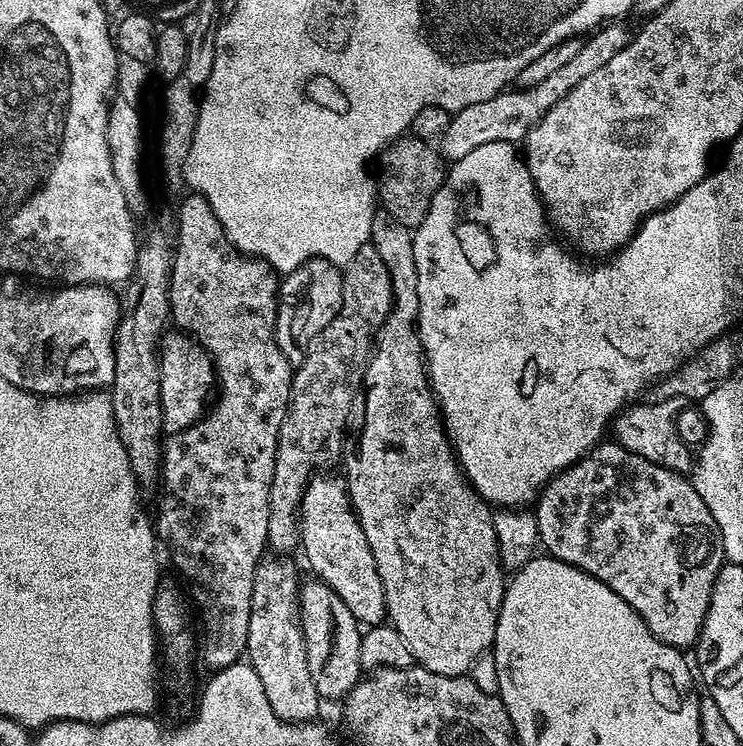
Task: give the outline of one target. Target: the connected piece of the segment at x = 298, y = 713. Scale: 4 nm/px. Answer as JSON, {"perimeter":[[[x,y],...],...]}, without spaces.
{"perimeter":[[[268,556],[256,567],[254,590],[247,634],[246,658],[262,681],[270,710],[291,724],[306,724],[317,719],[322,707],[318,690],[314,690],[306,661],[304,635],[299,616],[300,577],[288,558]]]}

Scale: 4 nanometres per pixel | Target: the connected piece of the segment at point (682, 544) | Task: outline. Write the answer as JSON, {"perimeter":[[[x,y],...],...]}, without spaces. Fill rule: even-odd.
{"perimeter":[[[601,442],[595,448],[591,448],[578,463],[571,464],[548,482],[535,501],[534,515],[538,522],[540,542],[547,555],[558,558],[594,578],[598,578],[598,582],[606,582],[606,586],[610,586],[610,590],[614,590],[614,594],[618,594],[618,598],[625,600],[642,618],[642,622],[646,622],[648,629],[662,642],[681,650],[691,649],[695,645],[704,625],[706,610],[712,601],[712,587],[718,578],[720,569],[726,563],[726,557],[720,531],[714,522],[714,514],[710,514],[710,510],[706,510],[706,502],[702,502],[702,494],[698,494],[698,490],[694,490],[692,481],[687,475],[674,470],[666,470],[654,462],[646,462],[646,458],[626,450],[621,444]]]}

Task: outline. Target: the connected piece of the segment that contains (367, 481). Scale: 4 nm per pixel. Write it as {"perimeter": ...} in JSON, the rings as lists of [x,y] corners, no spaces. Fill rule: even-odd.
{"perimeter":[[[383,210],[377,211],[376,217],[372,219],[372,239],[370,242],[374,246],[374,250],[378,250],[382,263],[386,265],[386,274],[390,274],[392,309],[386,318],[386,322],[382,322],[382,326],[376,332],[372,354],[368,357],[368,365],[364,371],[362,385],[364,413],[360,416],[360,433],[353,440],[351,437],[350,446],[343,449],[342,465],[344,464],[345,470],[348,471],[348,476],[346,475],[348,498],[352,502],[353,510],[356,511],[356,517],[360,519],[362,534],[366,534],[366,542],[370,542],[370,554],[374,554],[374,566],[378,566],[378,578],[382,578],[382,590],[386,594],[387,623],[396,628],[398,634],[402,634],[406,646],[410,649],[413,661],[419,667],[443,676],[462,676],[473,671],[475,661],[480,656],[485,655],[494,642],[496,627],[498,626],[498,614],[504,601],[506,573],[500,564],[498,538],[492,521],[493,509],[481,500],[479,494],[472,491],[471,484],[464,476],[464,471],[462,471],[457,461],[452,441],[448,439],[448,433],[444,430],[440,405],[437,404],[436,396],[432,393],[432,386],[428,382],[428,370],[424,366],[424,351],[420,345],[420,335],[416,329],[416,319],[418,318],[418,269],[414,263],[412,233],[413,229],[402,226],[402,222],[398,222],[398,218],[389,216]]]}

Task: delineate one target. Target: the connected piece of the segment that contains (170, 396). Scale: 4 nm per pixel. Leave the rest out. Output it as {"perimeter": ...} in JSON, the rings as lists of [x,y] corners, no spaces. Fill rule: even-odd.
{"perimeter":[[[165,331],[160,338],[160,401],[165,433],[181,432],[197,424],[205,415],[216,387],[216,374],[207,351],[187,332]]]}

